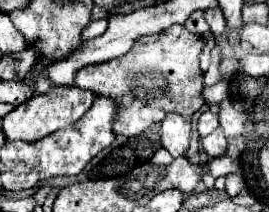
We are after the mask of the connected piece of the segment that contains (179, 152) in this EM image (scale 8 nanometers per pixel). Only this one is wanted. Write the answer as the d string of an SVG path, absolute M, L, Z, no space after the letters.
M170 112L162 120L162 146L172 154L172 156L184 156L190 144L190 118L184 118L176 112Z

